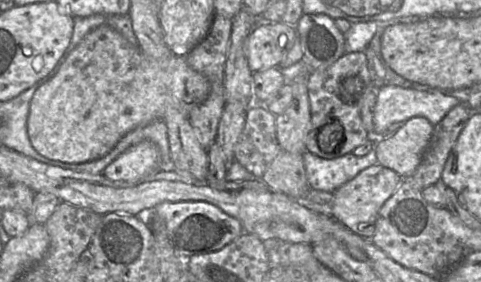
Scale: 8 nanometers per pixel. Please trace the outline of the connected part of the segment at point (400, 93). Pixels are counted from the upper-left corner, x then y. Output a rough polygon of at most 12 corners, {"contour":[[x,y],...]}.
{"contour":[[383,85],[374,134],[417,116],[435,126],[459,103],[443,93]]}

